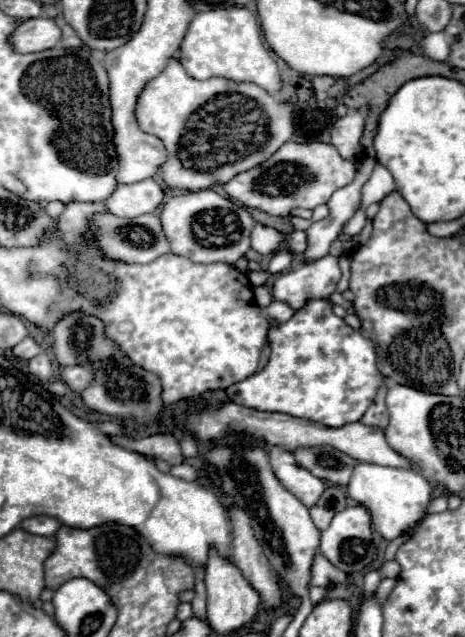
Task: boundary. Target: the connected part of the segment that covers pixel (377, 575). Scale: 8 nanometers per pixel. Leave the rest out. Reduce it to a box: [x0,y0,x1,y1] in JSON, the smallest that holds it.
[363,570,381,592]

